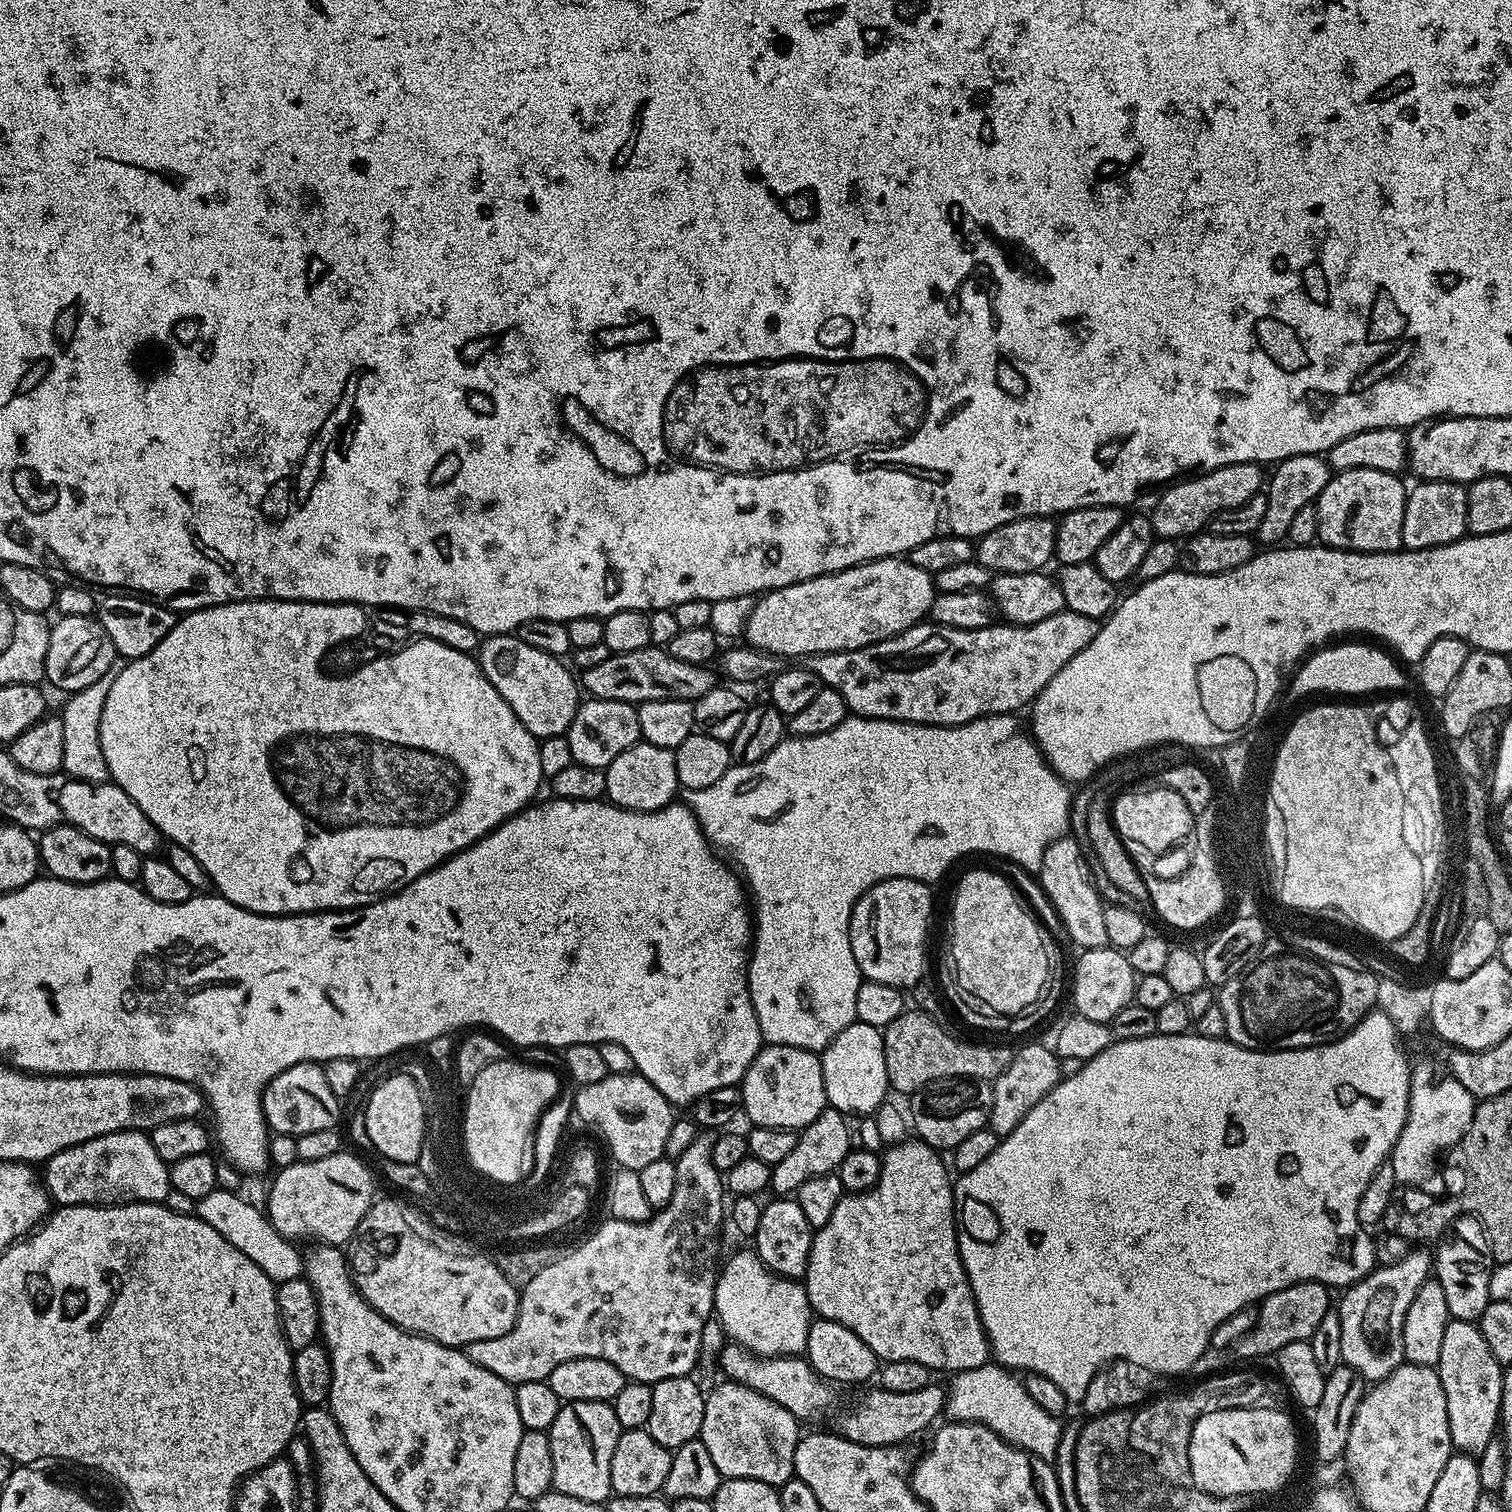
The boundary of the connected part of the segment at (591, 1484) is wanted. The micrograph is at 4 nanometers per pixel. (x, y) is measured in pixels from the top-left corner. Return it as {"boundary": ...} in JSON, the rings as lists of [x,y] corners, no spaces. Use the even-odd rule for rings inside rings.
{"boundary":[[[569,1400],[561,1403],[552,1427],[547,1430],[550,1438],[550,1454],[554,1457],[555,1491],[570,1494],[573,1502],[600,1504],[613,1495],[610,1486],[610,1458],[614,1458],[614,1446],[618,1446],[621,1434],[618,1418],[607,1400],[582,1402]]]}

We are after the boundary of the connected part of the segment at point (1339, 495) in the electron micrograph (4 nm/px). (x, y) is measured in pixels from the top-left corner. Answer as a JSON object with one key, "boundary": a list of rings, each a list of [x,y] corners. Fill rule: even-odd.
{"boundary":[[[1350,470],[1337,472],[1328,481],[1322,494],[1314,501],[1318,514],[1318,540],[1330,548],[1343,548],[1349,552],[1398,552],[1401,551],[1402,518],[1406,510],[1408,492],[1401,477],[1382,470]]]}

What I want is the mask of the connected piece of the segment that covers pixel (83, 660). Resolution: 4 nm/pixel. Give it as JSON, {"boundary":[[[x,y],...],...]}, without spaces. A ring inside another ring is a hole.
{"boundary":[[[61,615],[57,620],[48,633],[44,680],[61,688],[64,694],[76,693],[97,682],[110,670],[111,663],[117,658],[114,642],[110,642],[110,634],[106,634],[100,621],[92,616]]]}

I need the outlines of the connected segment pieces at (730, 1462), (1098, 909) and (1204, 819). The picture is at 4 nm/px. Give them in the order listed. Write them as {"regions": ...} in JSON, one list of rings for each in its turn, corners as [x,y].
{"regions":[[[[722,1382],[705,1395],[699,1439],[707,1446],[723,1479],[754,1480],[780,1487],[795,1475],[794,1450],[802,1435],[799,1420],[785,1407],[744,1384]]],[[[1072,834],[1059,836],[1042,858],[1038,879],[1052,903],[1053,910],[1056,911],[1057,918],[1060,919],[1061,926],[1068,931],[1068,936],[1077,944],[1077,949],[1107,948],[1109,942],[1103,918],[1106,904],[1105,901],[1100,901],[1100,892],[1096,889],[1095,878],[1092,877],[1094,868],[1086,855],[1085,845],[1077,840]]],[[[1216,802],[1214,808],[1206,810],[1204,816],[1195,815],[1192,838],[1193,841],[1196,840],[1196,844],[1190,864],[1180,876],[1172,880],[1153,877],[1147,879],[1147,890],[1150,891],[1151,909],[1156,910],[1165,925],[1174,922],[1174,924],[1180,924],[1180,926],[1194,926],[1194,924],[1206,920],[1210,914],[1214,914],[1218,910],[1220,902],[1222,902],[1222,888],[1220,888],[1220,880],[1218,880],[1216,870],[1214,870],[1214,864],[1212,864],[1210,844],[1208,844],[1208,834],[1212,832],[1212,822],[1214,820],[1226,822],[1224,818],[1214,818],[1214,814],[1218,810],[1222,810],[1222,808]]]]}

